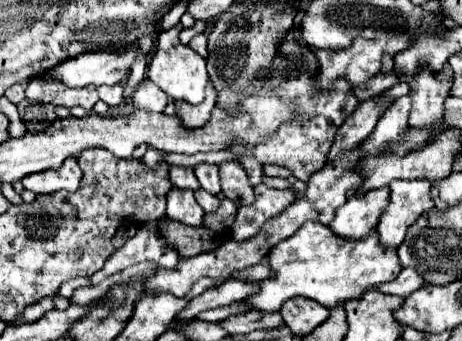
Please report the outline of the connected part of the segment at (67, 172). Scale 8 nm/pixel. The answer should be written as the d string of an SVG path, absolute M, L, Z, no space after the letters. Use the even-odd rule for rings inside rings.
M76 157L66 158L60 168L56 170L44 170L40 174L30 174L22 178L22 184L26 190L34 194L52 194L58 190L76 192L80 186L82 170L80 170Z

